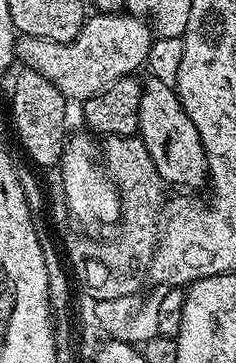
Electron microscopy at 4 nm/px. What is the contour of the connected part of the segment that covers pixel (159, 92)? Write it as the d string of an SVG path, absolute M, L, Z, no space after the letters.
M150 77L142 81L137 136L148 147L148 155L152 155L152 163L156 163L156 171L167 186L175 185L178 191L198 191L194 189L207 184L210 168L200 131L196 131L196 123L188 119L169 80L161 81L158 77Z

